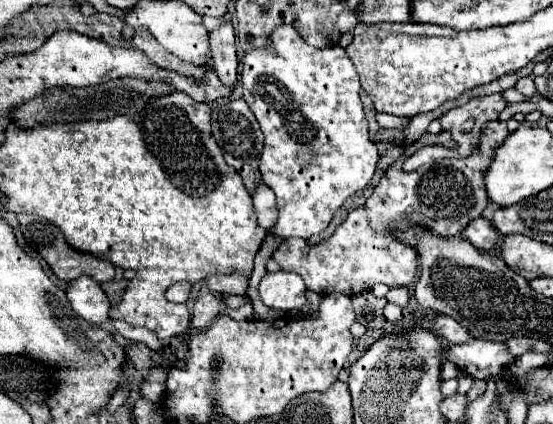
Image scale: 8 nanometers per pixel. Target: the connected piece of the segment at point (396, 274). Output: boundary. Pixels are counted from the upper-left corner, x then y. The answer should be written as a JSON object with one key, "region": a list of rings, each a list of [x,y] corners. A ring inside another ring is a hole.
{"region":[[[365,207],[353,209],[335,233],[319,245],[309,247],[303,239],[283,239],[281,247],[273,253],[273,259],[281,265],[281,269],[301,275],[309,291],[321,295],[329,295],[333,291],[357,295],[369,291],[375,283],[385,283],[389,287],[409,285],[415,281],[417,271],[417,251],[403,245],[393,235],[375,233],[367,223]]]}

